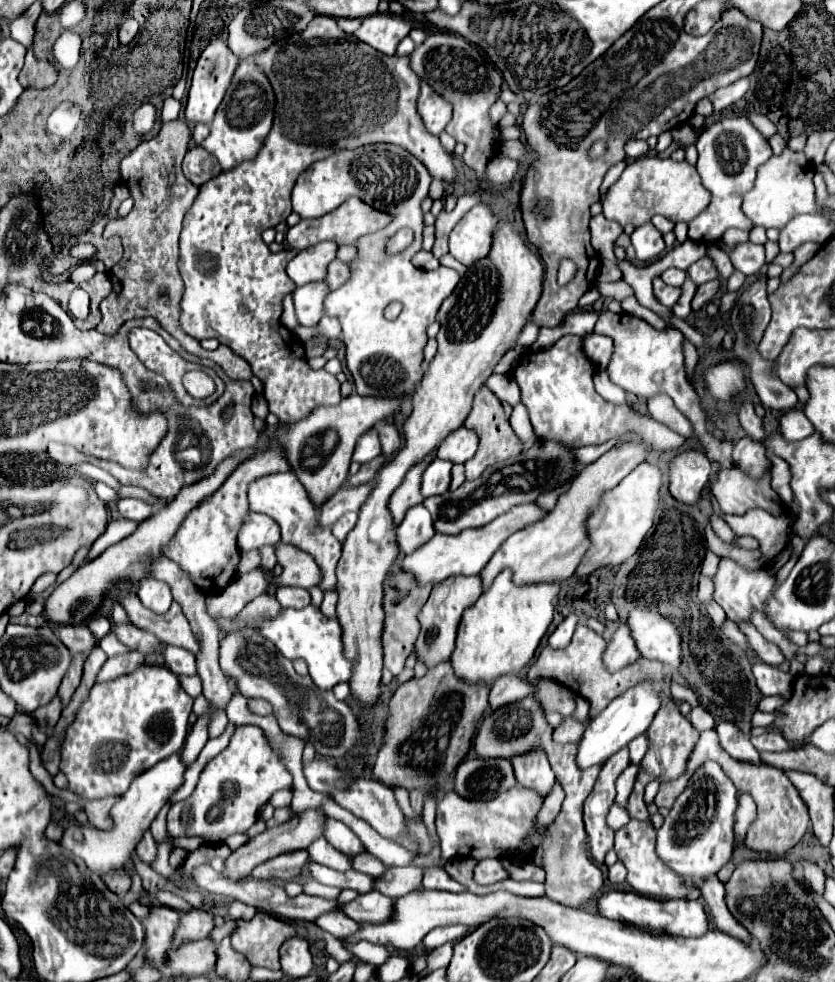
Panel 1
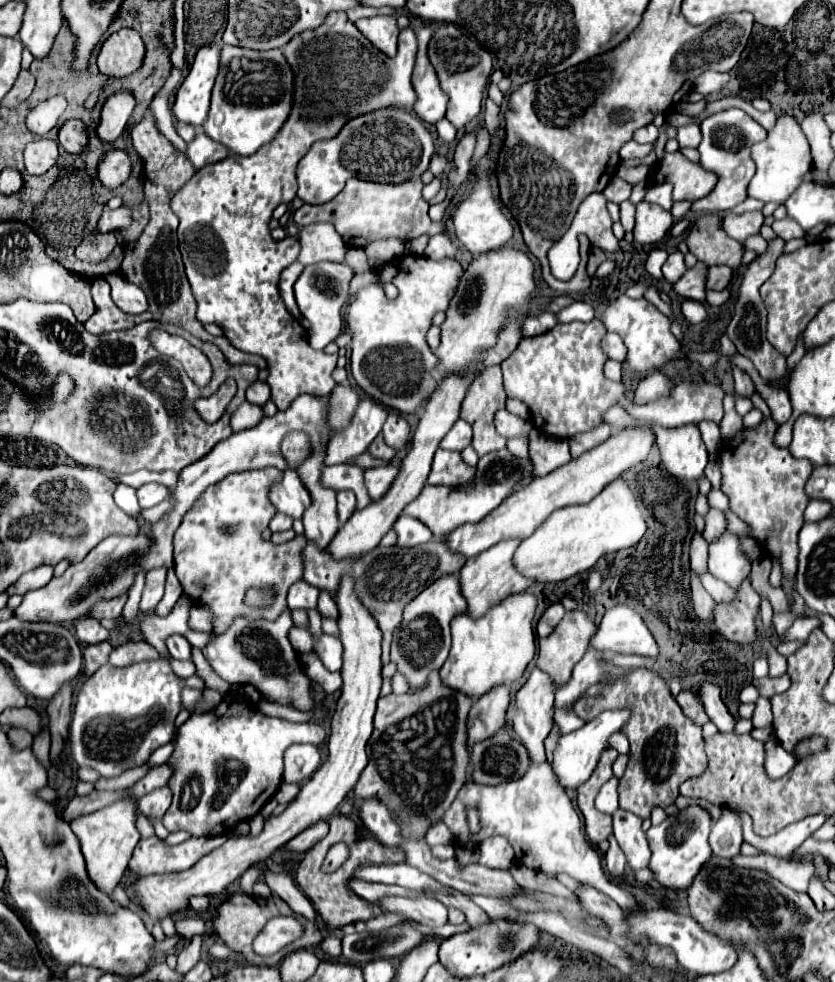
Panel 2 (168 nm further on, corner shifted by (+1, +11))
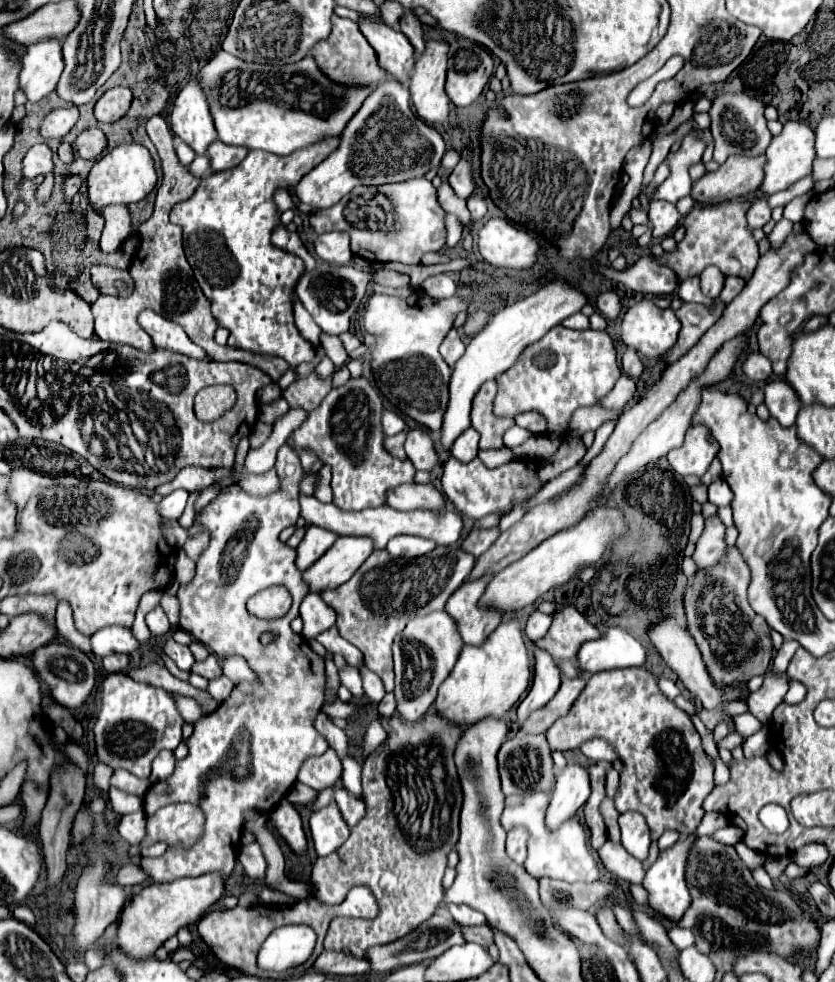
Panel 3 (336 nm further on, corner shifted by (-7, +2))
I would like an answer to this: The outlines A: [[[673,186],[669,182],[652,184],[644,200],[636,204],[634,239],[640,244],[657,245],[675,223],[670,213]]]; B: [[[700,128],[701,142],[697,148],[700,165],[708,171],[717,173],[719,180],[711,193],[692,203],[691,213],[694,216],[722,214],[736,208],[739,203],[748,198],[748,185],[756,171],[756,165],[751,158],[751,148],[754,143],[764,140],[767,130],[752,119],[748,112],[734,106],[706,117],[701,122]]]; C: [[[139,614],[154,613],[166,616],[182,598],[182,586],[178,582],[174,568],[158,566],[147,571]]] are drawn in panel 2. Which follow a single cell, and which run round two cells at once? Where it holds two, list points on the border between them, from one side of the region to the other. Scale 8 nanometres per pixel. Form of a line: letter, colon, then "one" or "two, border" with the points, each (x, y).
A: two, border (644, 200), (654, 202), (669, 211)
B: one
C: two, border (167, 568), (163, 594), (154, 607), (153, 612)

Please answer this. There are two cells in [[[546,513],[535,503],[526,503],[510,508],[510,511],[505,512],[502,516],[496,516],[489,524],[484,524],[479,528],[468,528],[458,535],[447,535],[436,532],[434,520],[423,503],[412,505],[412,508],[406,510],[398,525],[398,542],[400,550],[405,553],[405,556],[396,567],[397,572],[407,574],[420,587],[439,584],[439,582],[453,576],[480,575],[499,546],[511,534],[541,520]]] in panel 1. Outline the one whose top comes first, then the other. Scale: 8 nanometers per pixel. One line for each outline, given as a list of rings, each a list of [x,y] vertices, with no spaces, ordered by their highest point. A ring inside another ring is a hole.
[[[423,503],[412,505],[398,525],[398,542],[403,553],[411,553],[435,536],[434,520]]]
[[[526,503],[518,507],[510,508],[502,516],[496,516],[489,524],[484,524],[479,528],[468,528],[458,535],[447,535],[436,532],[431,540],[420,545],[415,551],[405,553],[403,560],[397,566],[399,574],[407,574],[414,579],[420,587],[432,586],[439,582],[452,578],[453,576],[474,576],[480,575],[483,568],[487,566],[489,560],[499,546],[515,532],[537,520],[541,520],[546,515],[546,511],[540,509],[535,503]]]

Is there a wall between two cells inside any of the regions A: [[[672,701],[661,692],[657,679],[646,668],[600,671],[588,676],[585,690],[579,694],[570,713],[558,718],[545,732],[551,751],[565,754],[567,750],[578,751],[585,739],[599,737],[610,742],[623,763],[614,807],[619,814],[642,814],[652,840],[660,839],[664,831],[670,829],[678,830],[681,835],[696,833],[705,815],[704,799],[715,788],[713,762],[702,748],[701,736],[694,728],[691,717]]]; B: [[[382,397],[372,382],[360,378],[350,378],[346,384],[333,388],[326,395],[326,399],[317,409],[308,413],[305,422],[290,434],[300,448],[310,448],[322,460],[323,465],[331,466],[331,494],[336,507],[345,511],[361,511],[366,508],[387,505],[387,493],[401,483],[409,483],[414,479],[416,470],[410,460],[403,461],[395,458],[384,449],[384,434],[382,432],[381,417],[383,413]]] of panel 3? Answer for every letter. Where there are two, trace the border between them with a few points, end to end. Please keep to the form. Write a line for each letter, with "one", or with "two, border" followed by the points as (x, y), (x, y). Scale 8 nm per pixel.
A: one
B: one

